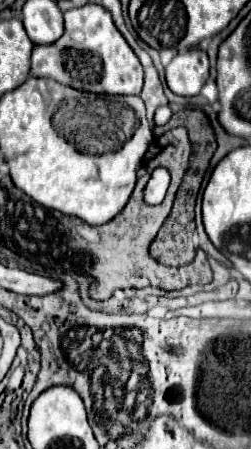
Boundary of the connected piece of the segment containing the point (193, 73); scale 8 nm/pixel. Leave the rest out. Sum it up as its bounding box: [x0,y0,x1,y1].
[165,49,209,97]

